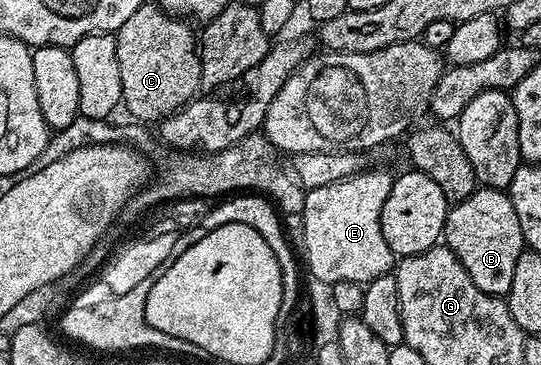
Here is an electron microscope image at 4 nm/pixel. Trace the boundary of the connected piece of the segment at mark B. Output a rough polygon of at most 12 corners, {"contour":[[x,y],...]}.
{"contour":[[503,189],[446,213],[444,243],[480,290],[505,297],[524,243]]}

